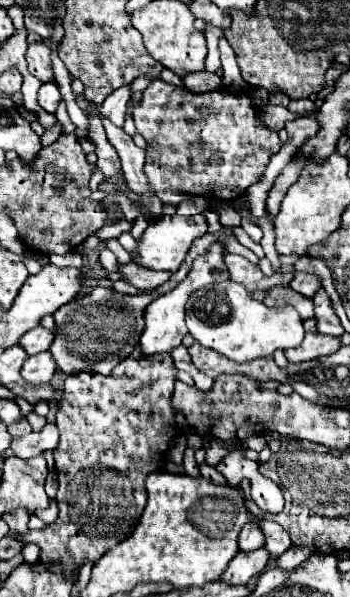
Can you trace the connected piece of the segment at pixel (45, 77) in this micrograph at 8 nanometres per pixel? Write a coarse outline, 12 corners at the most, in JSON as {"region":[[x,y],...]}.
{"region":[[34,42],[26,50],[28,72],[52,82],[50,48]]}

